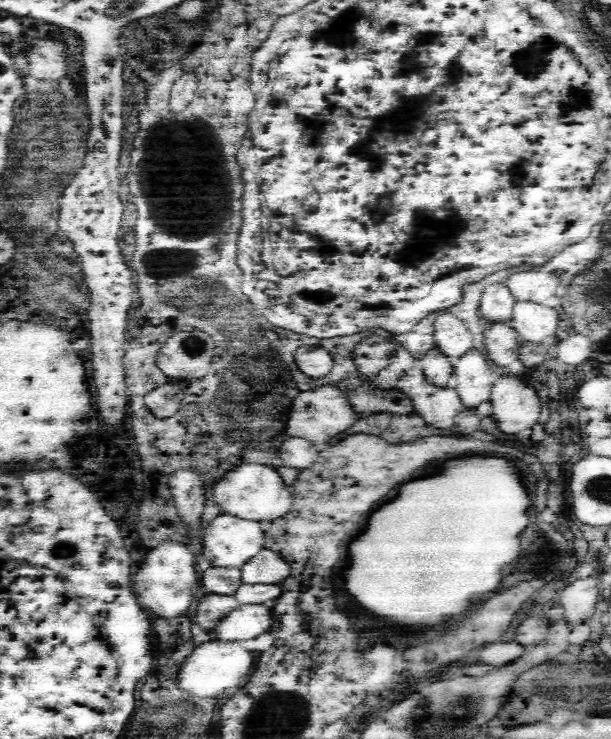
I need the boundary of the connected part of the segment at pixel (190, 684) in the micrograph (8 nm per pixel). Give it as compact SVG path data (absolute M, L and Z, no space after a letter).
M204 640L204 644L200 644L186 658L186 662L180 670L180 688L188 690L190 694L196 694L196 696L218 696L218 694L226 692L226 690L222 690L222 684L226 686L226 682L228 682L228 686L242 688L242 684L238 684L238 680L248 678L252 674L252 668L254 668L254 658L248 650L242 648L240 642L220 642L220 640L208 642L208 640Z

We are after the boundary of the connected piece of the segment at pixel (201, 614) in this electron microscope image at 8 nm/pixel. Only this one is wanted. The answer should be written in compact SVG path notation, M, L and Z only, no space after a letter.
M210 594L204 596L198 602L198 610L196 610L196 620L200 624L200 628L204 628L206 632L210 632L212 628L216 628L228 614L232 614L232 610L240 606L236 602L234 596L218 596L218 594Z

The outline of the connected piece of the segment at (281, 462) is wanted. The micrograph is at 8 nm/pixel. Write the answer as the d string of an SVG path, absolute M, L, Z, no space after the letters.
M288 438L278 454L274 456L274 466L290 466L290 468L308 468L316 462L318 450L304 438Z

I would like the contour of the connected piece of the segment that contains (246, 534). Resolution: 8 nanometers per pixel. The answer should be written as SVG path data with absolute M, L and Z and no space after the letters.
M222 514L216 520L210 522L210 526L204 530L202 538L202 558L206 558L204 564L220 566L220 568L242 568L252 556L256 558L258 552L264 548L264 532L260 530L260 522L236 518L230 514Z

